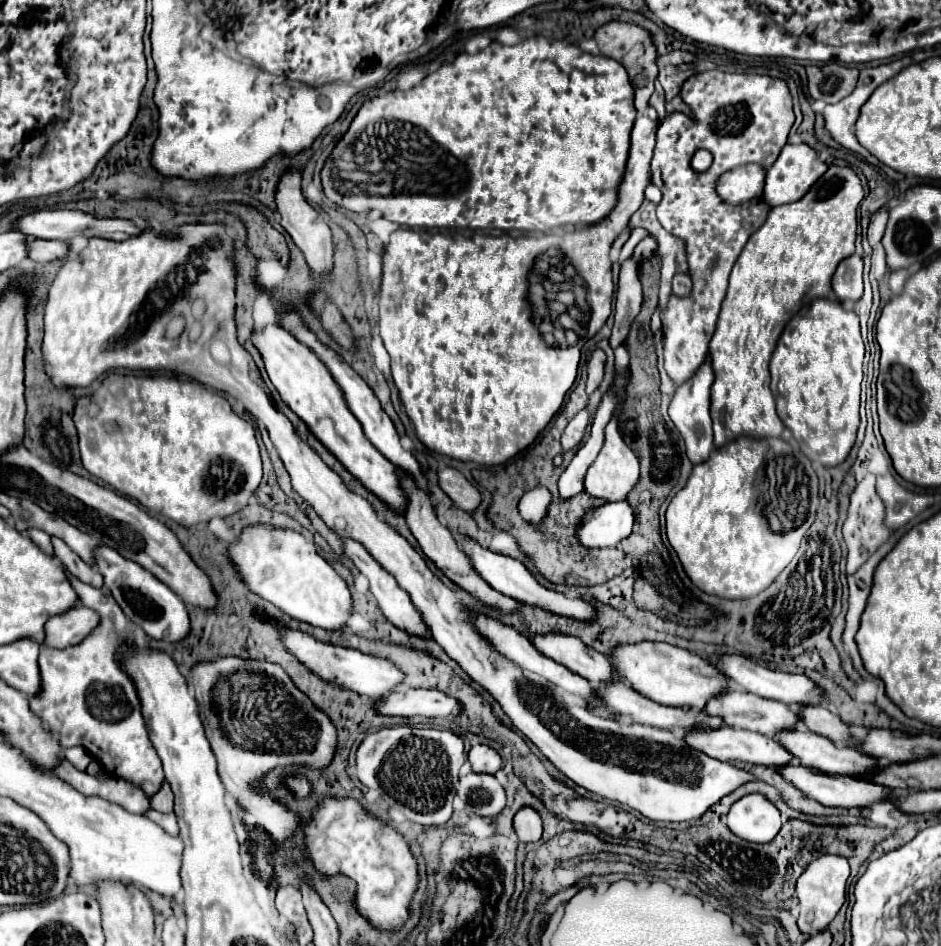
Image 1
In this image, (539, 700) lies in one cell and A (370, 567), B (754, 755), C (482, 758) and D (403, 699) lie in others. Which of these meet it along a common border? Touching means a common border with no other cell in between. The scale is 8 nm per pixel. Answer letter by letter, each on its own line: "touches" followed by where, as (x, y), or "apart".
A: touches (395, 581)
B: touches (703, 751)
C: apart
D: apart

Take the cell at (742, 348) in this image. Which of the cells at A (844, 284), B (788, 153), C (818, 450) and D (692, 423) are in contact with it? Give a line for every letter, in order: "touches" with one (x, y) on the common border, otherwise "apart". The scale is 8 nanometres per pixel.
A: touches (835, 270)
B: touches (804, 195)
C: touches (771, 356)
D: touches (710, 402)

